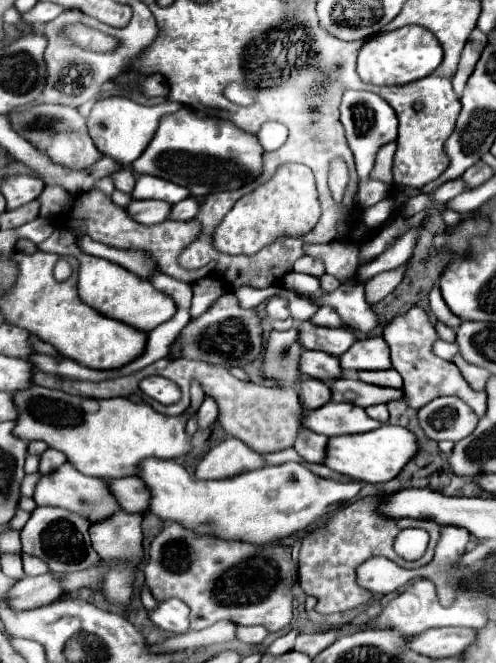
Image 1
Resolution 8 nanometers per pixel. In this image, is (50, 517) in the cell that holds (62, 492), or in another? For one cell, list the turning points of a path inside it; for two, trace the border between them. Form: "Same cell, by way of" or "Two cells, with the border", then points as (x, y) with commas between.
Two cells, with the border (37, 505), (66, 508), (67, 510), (73, 511), (75, 514), (80, 514), (83, 518), (85, 518), (85, 520), (88, 520), (90, 522), (90, 525)

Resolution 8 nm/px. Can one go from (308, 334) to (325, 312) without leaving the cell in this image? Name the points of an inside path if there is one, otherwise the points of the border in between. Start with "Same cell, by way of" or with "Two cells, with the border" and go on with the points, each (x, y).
Two cells, with the border (310, 321), (313, 324), (316, 324), (317, 326), (326, 326), (331, 328), (338, 328), (339, 326), (343, 325)

